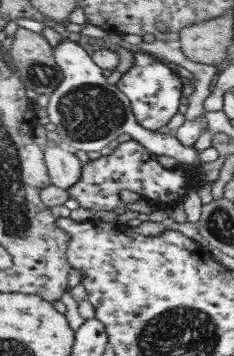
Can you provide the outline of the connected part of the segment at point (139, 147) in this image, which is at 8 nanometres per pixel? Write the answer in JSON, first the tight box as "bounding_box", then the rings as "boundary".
{"bounding_box":[68,139,200,211],"boundary":[[[132,139],[120,144],[112,155],[102,155],[97,159],[84,164],[82,179],[68,189],[71,198],[78,201],[80,207],[91,211],[114,211],[116,208],[125,208],[126,203],[121,201],[122,190],[132,190],[146,199],[159,202],[158,207],[167,209],[185,200],[185,195],[194,187],[198,187],[200,178],[192,171],[181,166],[168,169],[159,162],[155,154],[149,153],[144,145]]]}

